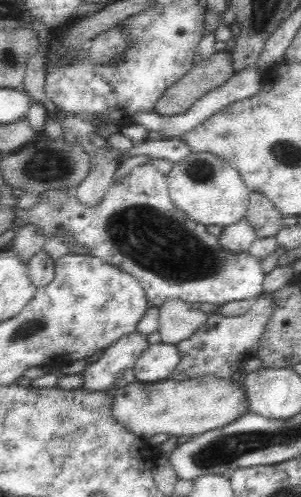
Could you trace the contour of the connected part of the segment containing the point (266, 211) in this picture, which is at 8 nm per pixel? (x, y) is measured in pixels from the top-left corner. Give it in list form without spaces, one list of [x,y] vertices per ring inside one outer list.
[[[250,190],[246,221],[256,230],[257,238],[276,236],[283,229],[282,221],[285,217],[274,207],[270,199],[260,191]]]

